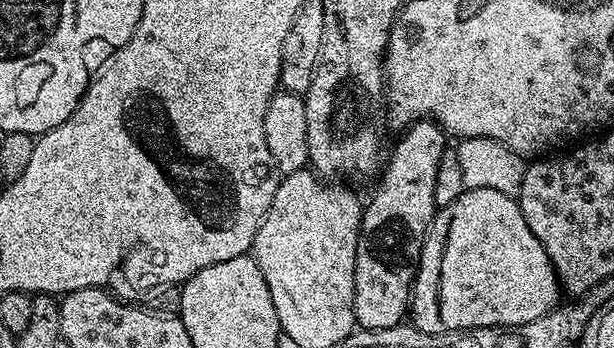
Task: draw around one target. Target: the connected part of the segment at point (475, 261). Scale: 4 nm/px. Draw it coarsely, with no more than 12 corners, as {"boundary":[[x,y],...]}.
{"boundary":[[515,196],[442,205],[447,332],[512,328],[561,300]]}

